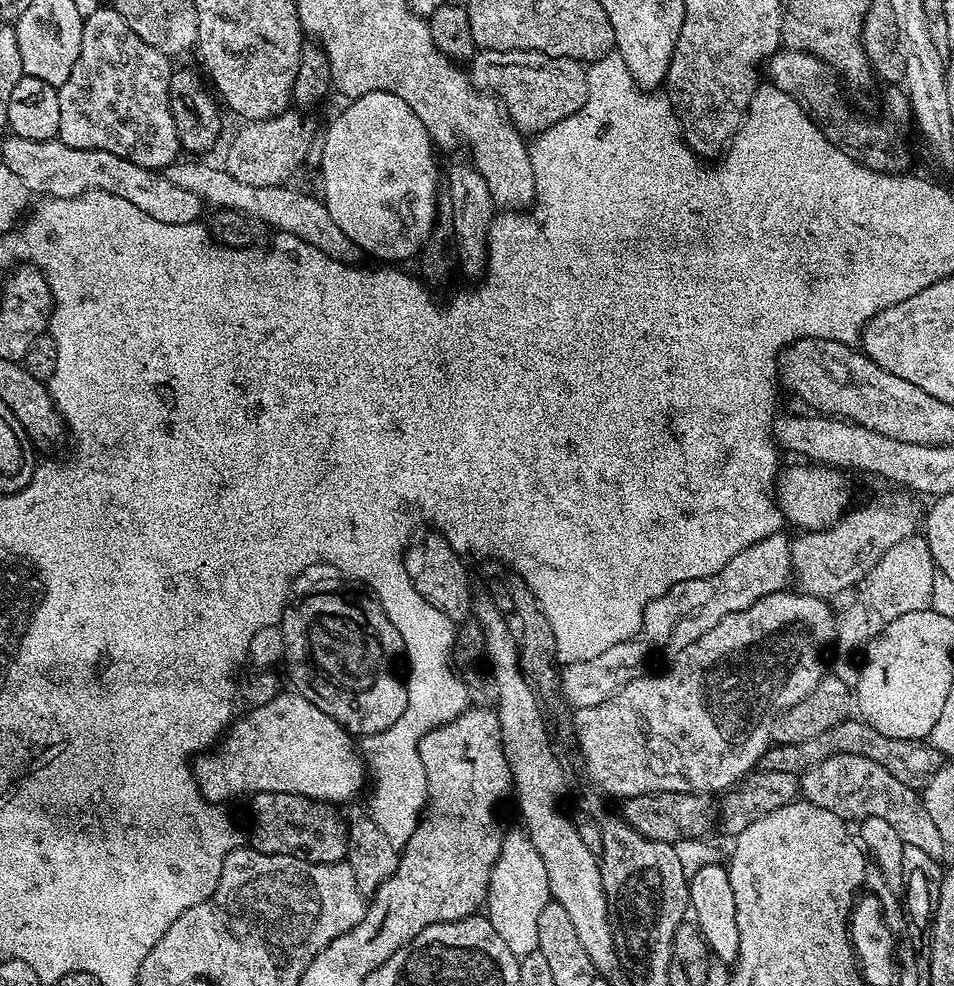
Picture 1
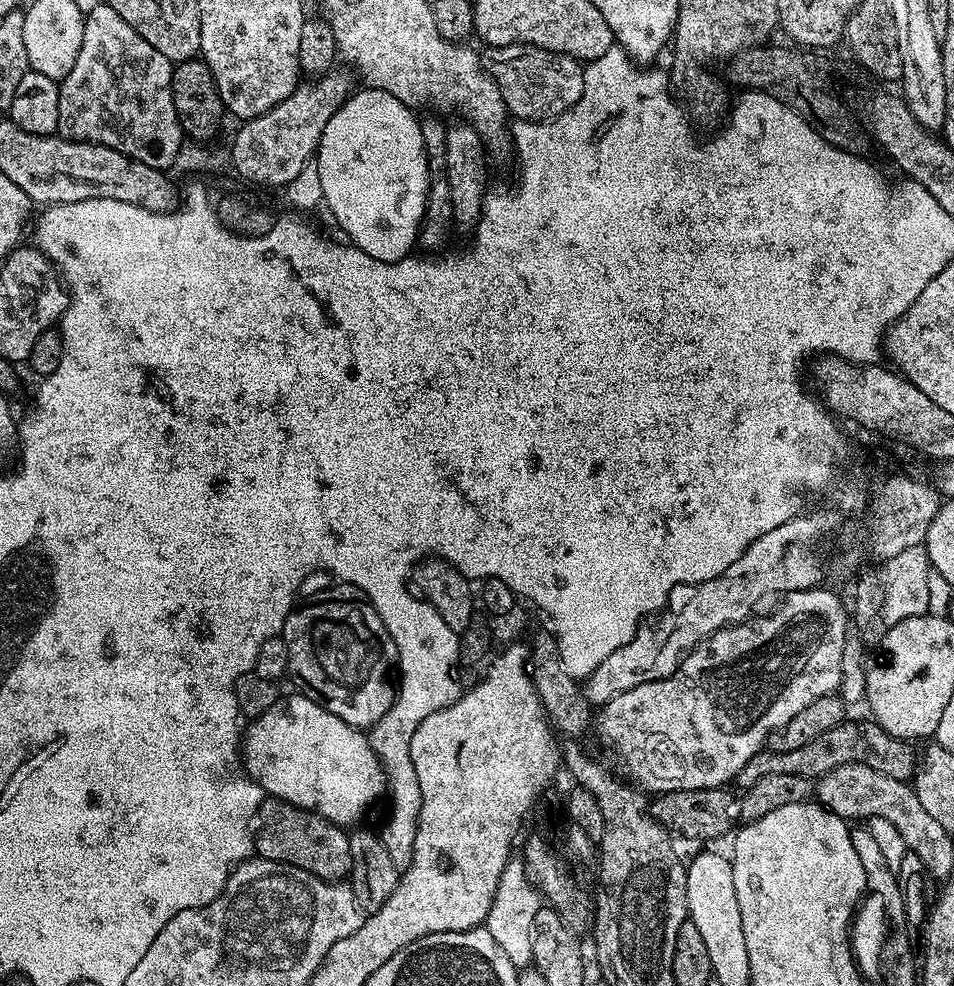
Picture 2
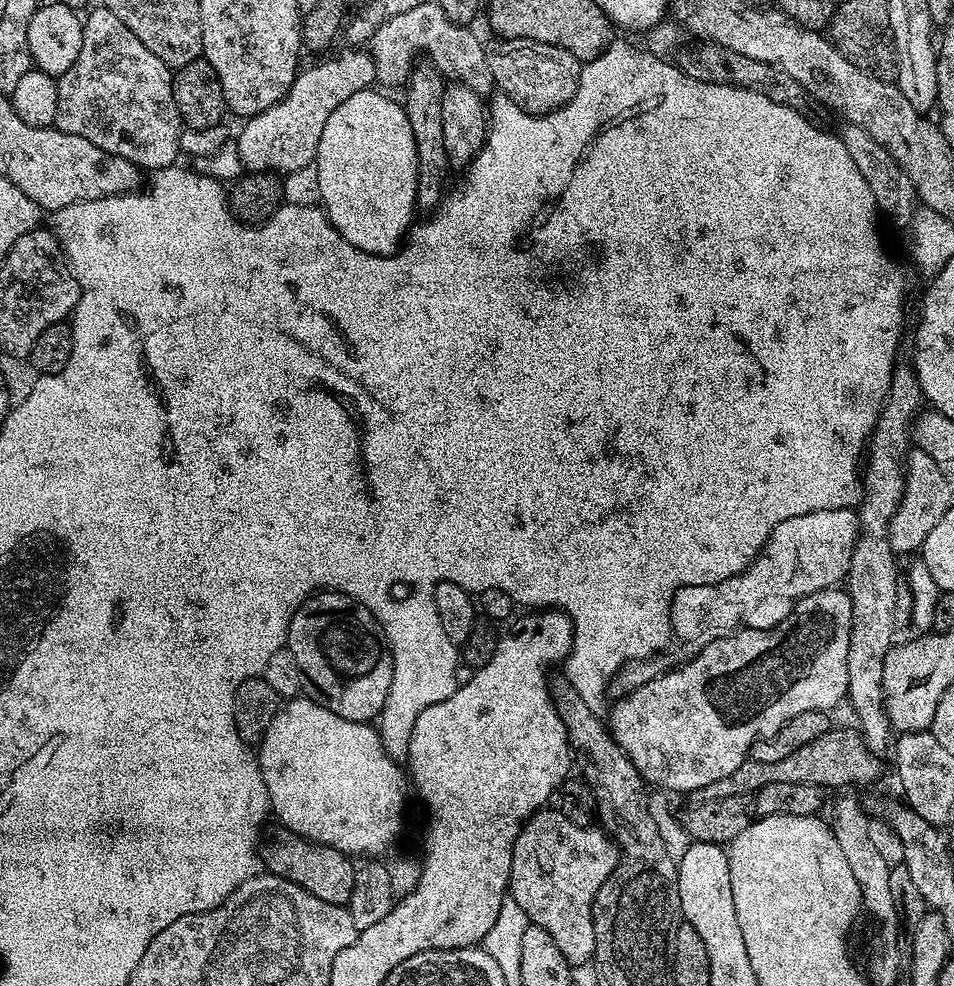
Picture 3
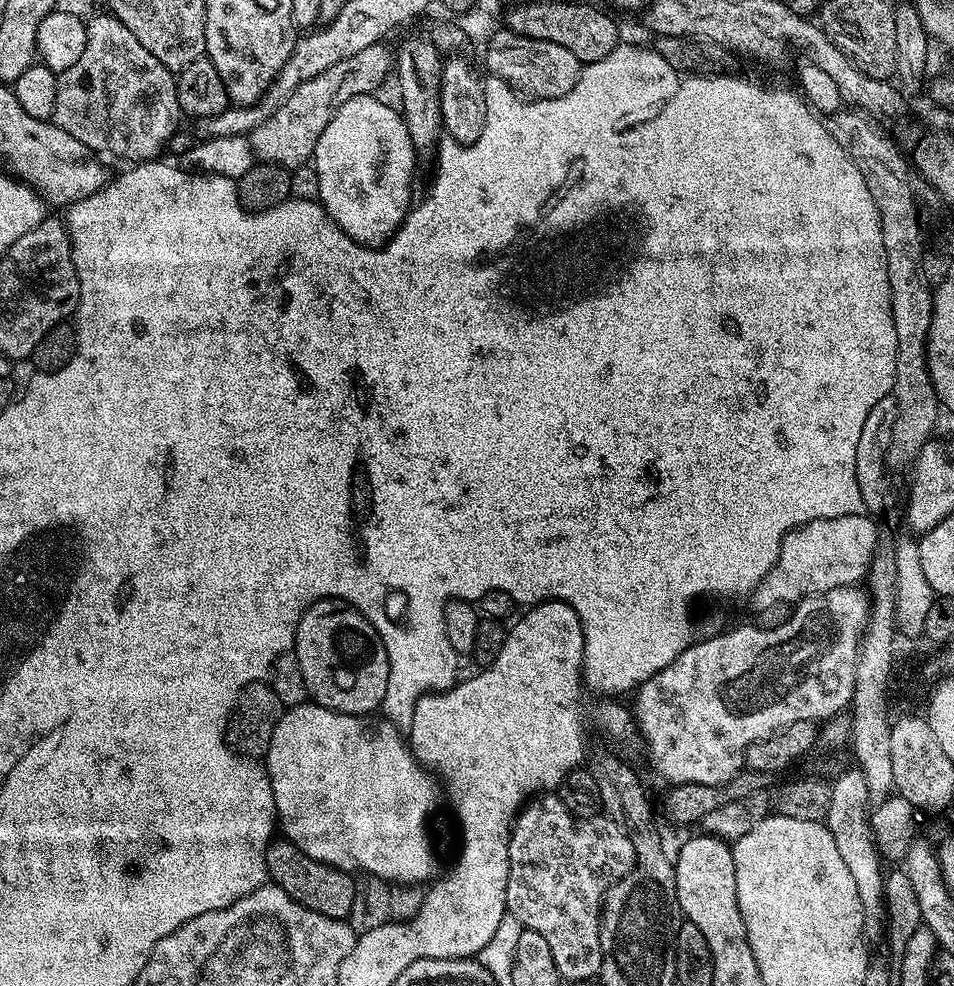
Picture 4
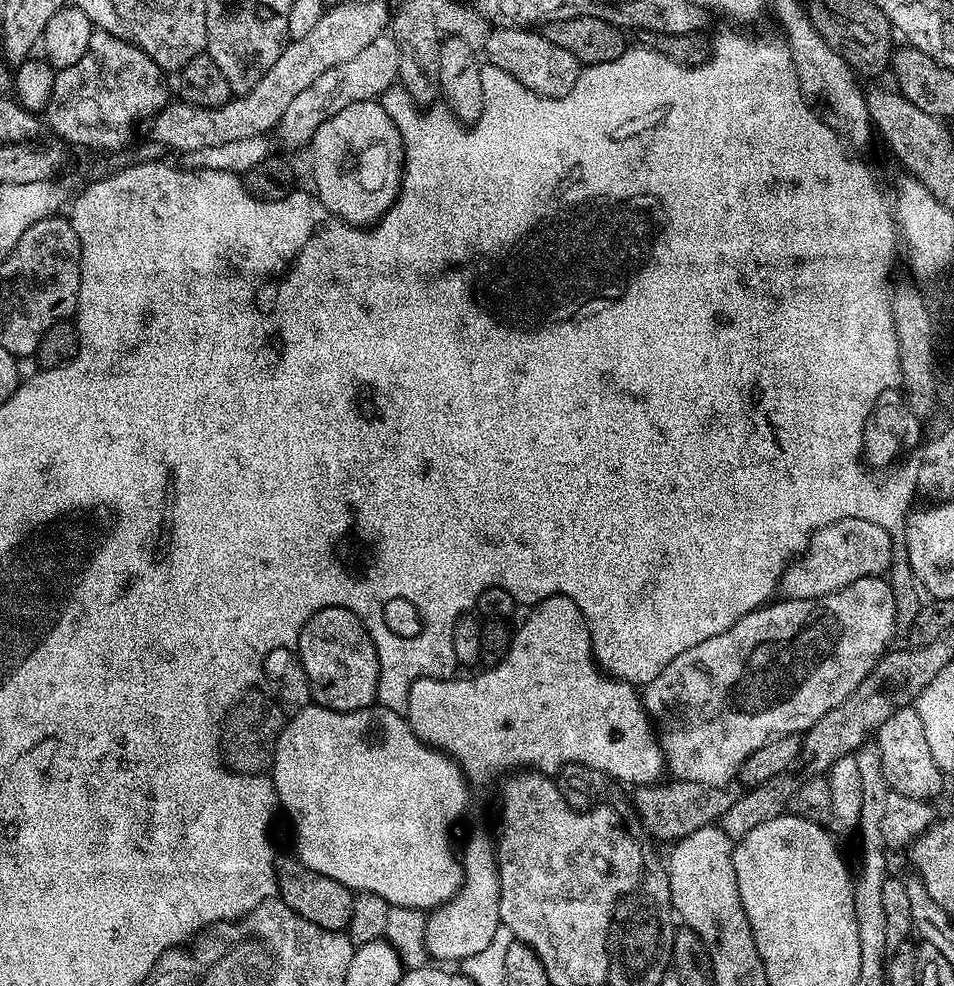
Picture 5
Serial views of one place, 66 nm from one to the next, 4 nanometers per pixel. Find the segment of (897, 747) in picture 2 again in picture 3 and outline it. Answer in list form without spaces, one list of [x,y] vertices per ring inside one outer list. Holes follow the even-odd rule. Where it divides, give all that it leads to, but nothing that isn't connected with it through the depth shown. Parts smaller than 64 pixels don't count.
[[[855,727],[835,728],[830,728],[816,739],[801,743],[790,755],[780,760],[746,758],[732,774],[690,792],[689,801],[702,805],[706,801],[725,800],[727,797],[746,798],[755,795],[762,786],[770,782],[790,782],[792,785],[810,784],[830,788],[830,786],[852,784],[857,776],[866,780],[878,777],[882,770],[880,758],[870,750],[862,748],[862,737],[859,731]]]

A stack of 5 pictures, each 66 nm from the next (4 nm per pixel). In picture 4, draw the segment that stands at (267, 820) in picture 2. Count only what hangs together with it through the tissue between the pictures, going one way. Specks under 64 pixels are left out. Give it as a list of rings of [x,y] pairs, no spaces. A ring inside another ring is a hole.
[[[272,842],[268,845],[268,875],[271,883],[286,890],[290,898],[306,905],[310,910],[326,918],[347,921],[358,887],[357,881],[352,881],[355,879],[349,873],[310,858],[302,850],[298,850],[298,846],[287,842]]]

